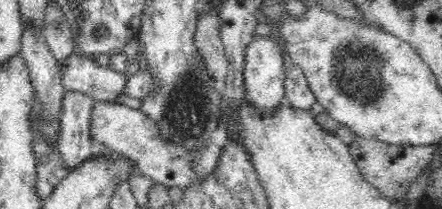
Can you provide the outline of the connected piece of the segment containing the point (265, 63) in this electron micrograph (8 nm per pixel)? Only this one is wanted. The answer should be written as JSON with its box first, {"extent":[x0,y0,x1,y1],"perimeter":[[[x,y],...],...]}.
{"extent":[245,37,288,114],"perimeter":[[[254,37],[254,40],[248,44],[245,56],[245,102],[253,104],[257,110],[272,114],[278,106],[286,102],[285,100],[285,80],[288,66],[283,47],[279,40],[272,37]]]}

